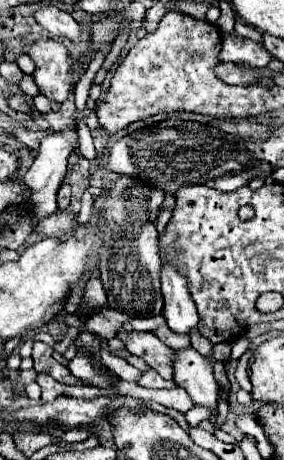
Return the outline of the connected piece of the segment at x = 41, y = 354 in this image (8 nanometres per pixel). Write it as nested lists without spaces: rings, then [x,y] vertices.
[[[34,343],[36,347],[32,349],[32,359],[34,359],[34,371],[36,373],[46,373],[50,377],[54,377],[56,381],[60,383],[66,383],[66,385],[84,385],[82,379],[74,377],[66,365],[60,365],[60,361],[56,361],[52,357],[54,349],[50,345],[44,345],[44,343]]]

